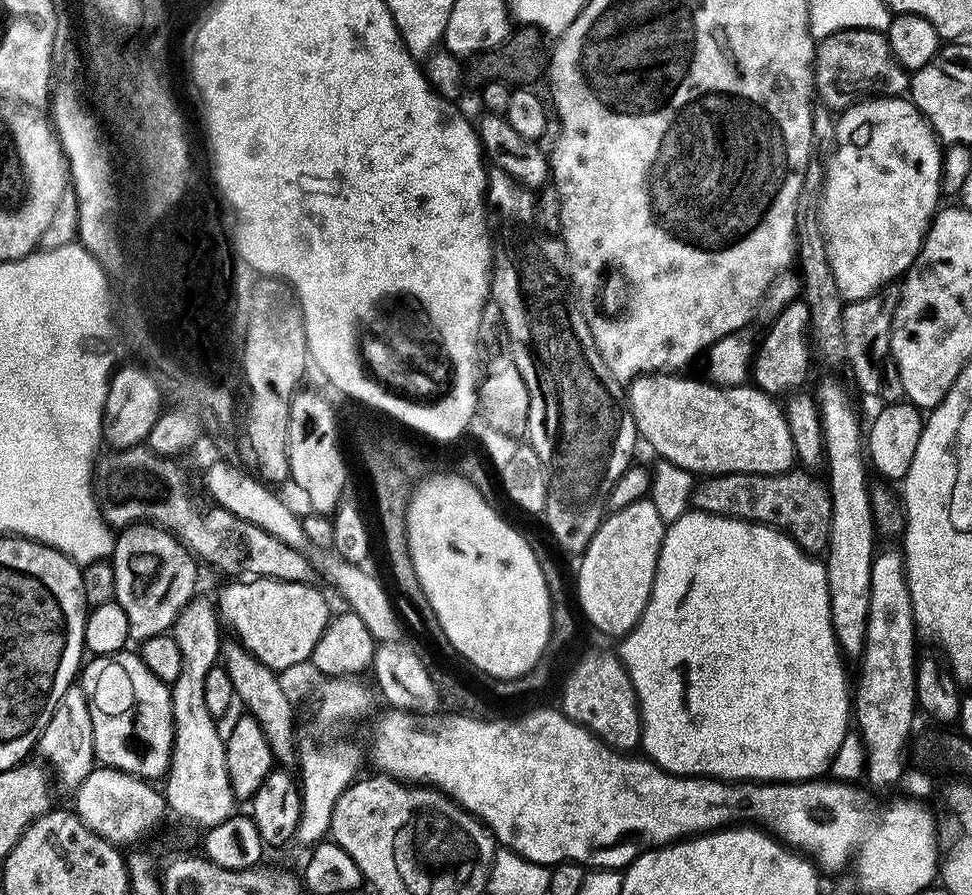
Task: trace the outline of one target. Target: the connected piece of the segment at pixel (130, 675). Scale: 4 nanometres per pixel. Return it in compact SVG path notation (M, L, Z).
M135 651L93 655L91 659L78 673L78 687L86 694L90 710L96 760L149 782L167 777L175 738L171 687L162 683Z

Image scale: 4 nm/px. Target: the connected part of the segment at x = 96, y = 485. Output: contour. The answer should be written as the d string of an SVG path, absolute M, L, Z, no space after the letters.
M147 446L117 448L105 453L104 457L101 455L95 461L92 470L92 495L96 497L96 504L100 508L100 515L103 516L105 524L113 529L126 528L130 524L154 524L175 536L197 561L205 560L208 564L220 564L224 572L240 572L236 574L251 574L256 578L285 580L295 584L317 583L318 569L311 559L307 560L304 557L305 553L301 549L286 546L278 538L261 532L258 526L230 514L225 508L212 506L209 512L203 512L192 501L192 492L184 481L184 472L175 464L177 462L175 459L159 456Z

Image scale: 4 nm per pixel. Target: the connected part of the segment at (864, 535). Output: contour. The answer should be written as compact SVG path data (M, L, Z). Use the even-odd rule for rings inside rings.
M824 379L814 390L814 397L820 413L824 462L828 470L826 487L831 498L831 526L828 527L828 546L824 554L827 589L830 590L830 622L841 653L848 658L859 658L864 652L866 640L866 622L870 614L870 570L876 550L876 523L872 515L871 493L866 486L868 472L862 426L860 428L854 406L838 381Z

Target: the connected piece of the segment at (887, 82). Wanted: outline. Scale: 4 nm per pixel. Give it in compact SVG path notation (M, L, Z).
M851 28L830 34L816 45L816 92L832 110L859 104L869 94L904 96L910 88L910 72L896 60L884 32L872 28Z

